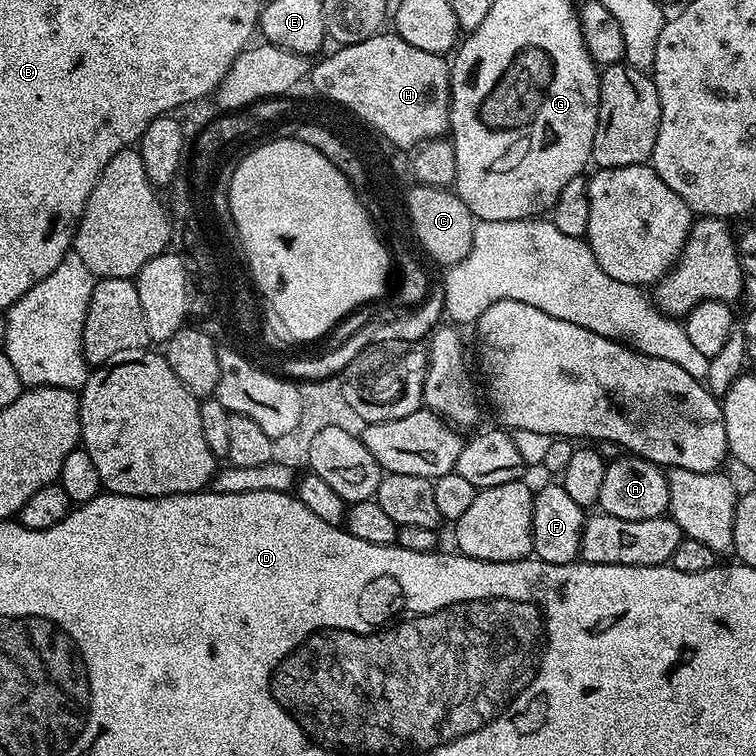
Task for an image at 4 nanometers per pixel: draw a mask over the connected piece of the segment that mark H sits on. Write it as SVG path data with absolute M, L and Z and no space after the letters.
M382 30L366 42L345 44L332 51L336 52L325 60L315 61L310 72L310 81L328 99L325 101L347 109L373 133L407 150L449 131L452 69L441 53L418 50L392 30Z

